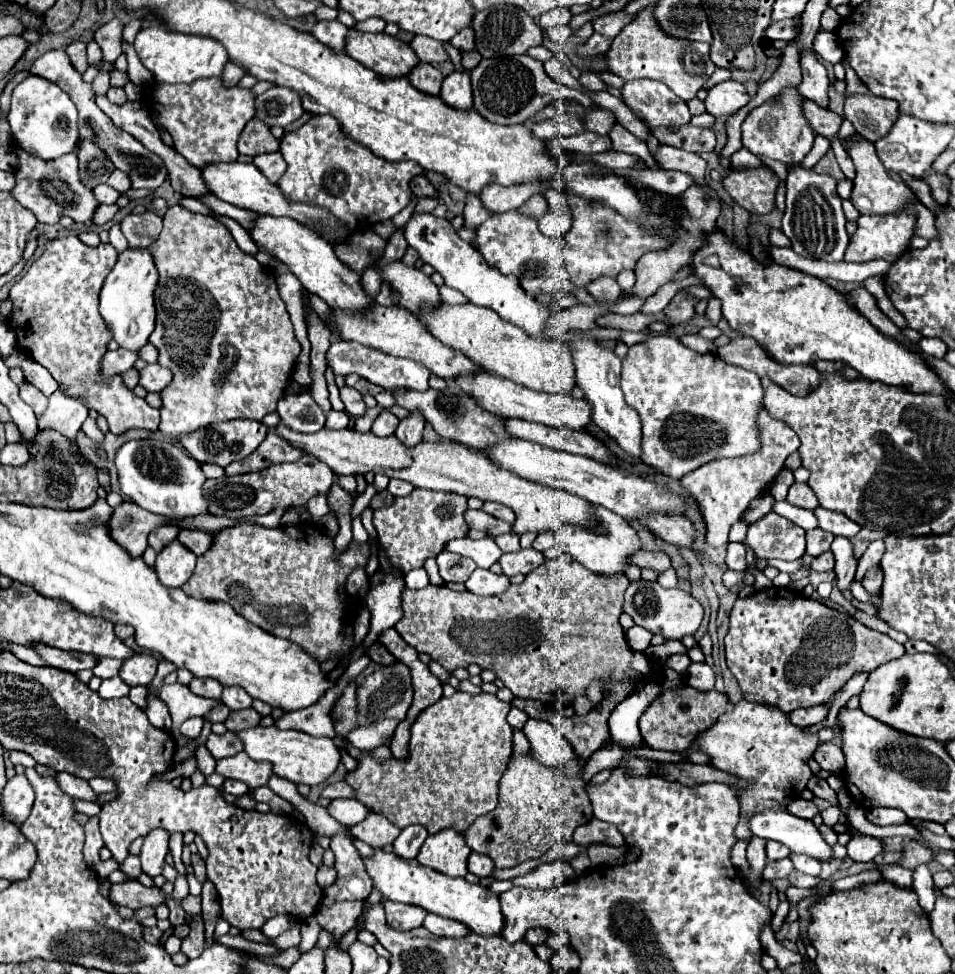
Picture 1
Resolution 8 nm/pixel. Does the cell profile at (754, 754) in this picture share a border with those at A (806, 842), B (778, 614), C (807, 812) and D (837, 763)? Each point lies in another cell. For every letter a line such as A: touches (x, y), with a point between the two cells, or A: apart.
A: touches (763, 809)
B: touches (766, 704)
C: touches (792, 801)
D: touches (815, 750)

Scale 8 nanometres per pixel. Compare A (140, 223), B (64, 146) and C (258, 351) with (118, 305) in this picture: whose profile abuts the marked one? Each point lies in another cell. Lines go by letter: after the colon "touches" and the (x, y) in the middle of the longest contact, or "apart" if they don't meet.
A: touches (138, 247)
B: apart
C: touches (154, 291)

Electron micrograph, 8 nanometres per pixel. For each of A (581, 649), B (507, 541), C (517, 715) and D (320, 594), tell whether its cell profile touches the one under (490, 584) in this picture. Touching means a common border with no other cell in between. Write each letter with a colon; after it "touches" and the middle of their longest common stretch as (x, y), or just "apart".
A: touches (488, 595)
B: apart
C: apart
D: apart

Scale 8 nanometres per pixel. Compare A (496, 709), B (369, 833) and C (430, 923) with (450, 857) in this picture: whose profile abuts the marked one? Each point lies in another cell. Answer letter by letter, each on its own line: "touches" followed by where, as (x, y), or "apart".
A: touches (446, 829)
B: apart
C: apart

